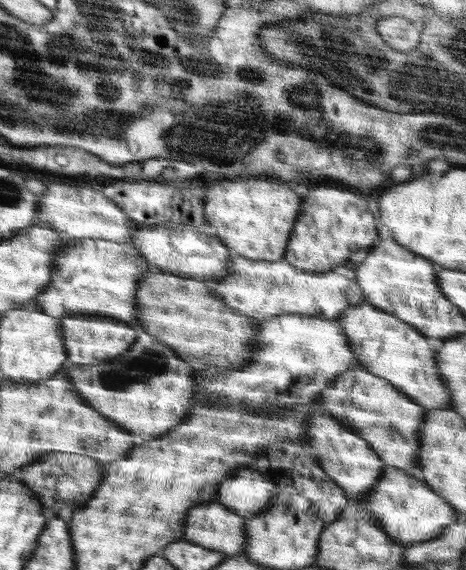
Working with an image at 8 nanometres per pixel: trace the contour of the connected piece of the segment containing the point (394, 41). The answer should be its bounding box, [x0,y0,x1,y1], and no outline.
[376,16,423,52]

